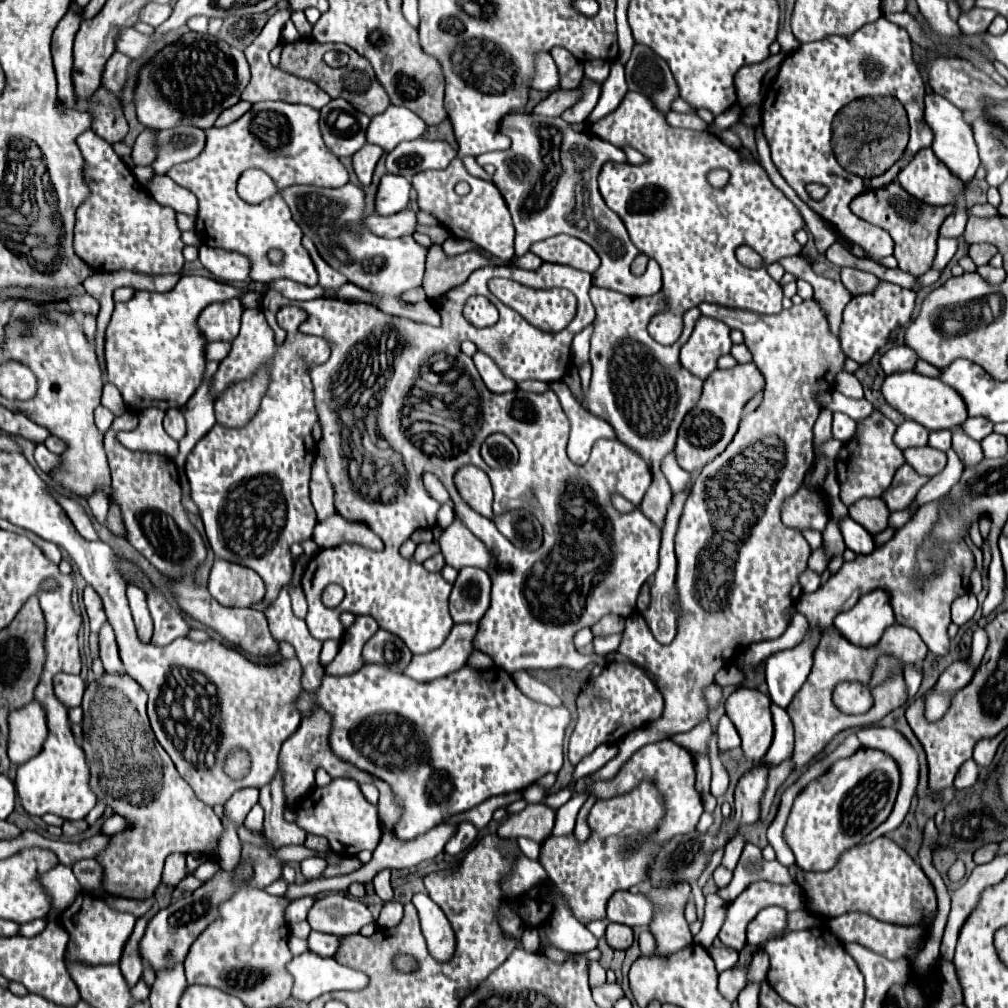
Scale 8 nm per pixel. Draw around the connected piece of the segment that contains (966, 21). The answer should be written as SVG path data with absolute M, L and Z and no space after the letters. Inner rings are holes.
M973 7L969 11L963 11L959 15L959 27L963 33L967 35L973 35L973 33L983 33L987 31L989 23L997 17L997 11L991 11L991 9L979 9L979 7Z

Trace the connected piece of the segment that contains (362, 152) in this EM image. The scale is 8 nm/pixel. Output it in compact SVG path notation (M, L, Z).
M367 143L365 147L361 147L361 149L353 155L353 169L355 169L355 173L357 173L359 181L361 181L365 187L367 187L367 185L371 185L375 165L377 165L377 161L381 159L381 155L383 155L383 153L385 153L385 151L383 151L383 147Z

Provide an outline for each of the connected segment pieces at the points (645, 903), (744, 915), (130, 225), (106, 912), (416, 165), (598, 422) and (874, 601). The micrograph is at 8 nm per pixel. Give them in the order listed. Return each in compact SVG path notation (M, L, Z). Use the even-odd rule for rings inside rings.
M615 891L607 903L607 921L623 923L629 927L649 925L655 915L655 903L647 899L643 893L629 893L629 891Z
M755 881L751 883L733 903L729 903L727 909L727 919L719 931L719 939L725 947L733 947L737 951L741 951L745 947L745 929L747 923L757 915L759 909L769 907L771 905L778 905L783 907L786 911L797 911L803 909L805 905L805 897L803 897L803 889L797 883L789 883L789 885L777 885L777 883L769 883L769 881Z
M87 131L79 137L79 149L85 159L85 175L87 185L91 187L91 199L83 203L77 211L75 223L75 251L81 259L87 259L89 267L95 271L135 271L135 273L151 273L151 275L165 275L165 273L179 273L185 259L181 241L181 229L177 227L175 211L171 207L159 205L143 187L139 187L133 171L123 163L123 159L113 151L113 147L99 139L93 131Z
M77 895L73 905L65 909L59 917L61 925L69 933L67 945L67 961L69 963L85 963L85 965L117 965L121 961L123 947L133 933L137 917L125 911L117 911L109 907L103 899L95 895Z
M415 139L403 141L395 151L387 153L387 171L411 179L413 175L429 169L445 169L457 155L447 141Z
M559 381L559 383L549 383L551 391L557 393L563 411L569 415L571 421L571 437L569 437L569 459L573 459L575 463L583 465L589 459L591 447L597 439L605 437L605 439L613 439L615 431L611 431L611 425L595 415L591 415L569 391L569 387Z
M871 591L861 596L857 605L833 621L835 629L857 647L877 645L891 623L895 623L895 617L885 591Z

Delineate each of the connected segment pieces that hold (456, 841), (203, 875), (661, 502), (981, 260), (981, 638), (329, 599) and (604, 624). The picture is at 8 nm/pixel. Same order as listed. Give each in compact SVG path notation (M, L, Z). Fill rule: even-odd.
M471 821L459 823L457 825L457 831L449 837L449 841L445 845L445 853L449 853L449 855L461 853L463 849L467 849L473 843L475 837L477 837L477 827Z
M208 859L205 863L201 864L193 873L193 875L206 881L213 877L213 875L220 869L219 864L214 860ZM215 862L215 863L214 863Z
M661 475L653 478L649 491L643 497L640 510L661 529L671 499L671 489L666 482L662 482Z
M977 243L977 245L969 245L969 257L977 263L977 265L985 265L989 263L989 259L997 253L995 245L989 243Z
M977 629L973 633L973 645L971 645L971 653L969 653L969 661L973 663L973 667L977 669L981 659L983 659L983 653L985 653L985 647L987 647L987 633L983 629Z
M330 584L324 589L324 594L325 606L334 608L342 602L345 591L340 585Z
M605 615L597 625L593 625L593 635L595 637L607 637L611 633L621 633L625 627L625 621L615 617L615 615Z

